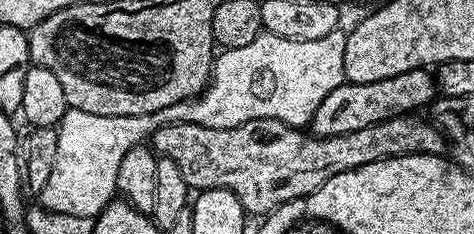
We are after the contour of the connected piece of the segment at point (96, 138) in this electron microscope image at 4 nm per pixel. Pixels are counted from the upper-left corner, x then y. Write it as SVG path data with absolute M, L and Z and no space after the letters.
M342 28L334 29L325 39L316 41L298 41L281 39L281 35L262 32L253 43L245 47L222 50L215 58L211 71L211 80L202 94L181 103L171 104L149 115L89 115L89 111L68 108L58 123L57 159L45 187L37 194L40 206L49 212L61 212L64 215L77 215L96 218L99 212L117 197L117 171L121 159L134 145L144 144L161 127L177 123L197 123L201 127L237 127L253 119L277 119L287 125L306 126L313 119L321 99L329 95L345 81L345 43L347 33Z

